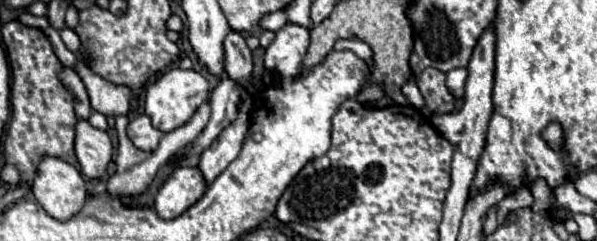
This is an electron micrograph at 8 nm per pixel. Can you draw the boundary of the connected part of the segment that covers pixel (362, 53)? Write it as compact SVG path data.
M336 40L336 44L334 44L334 48L337 51L339 50L352 50L356 56L360 56L364 62L368 62L370 66L372 66L372 50L370 50L370 46L366 44L366 42L362 42L362 40Z

